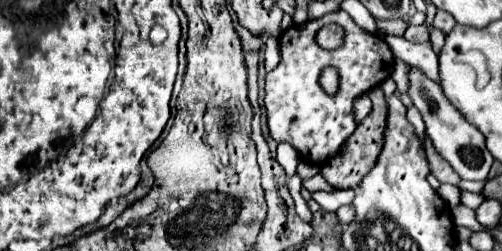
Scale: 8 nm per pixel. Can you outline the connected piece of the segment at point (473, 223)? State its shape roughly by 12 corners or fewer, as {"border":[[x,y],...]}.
{"border":[[459,204],[453,212],[453,224],[473,232],[483,230],[471,208]]}

